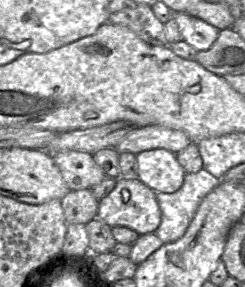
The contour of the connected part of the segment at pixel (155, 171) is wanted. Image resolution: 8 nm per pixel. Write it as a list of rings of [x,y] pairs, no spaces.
[[[156,148],[136,154],[138,165],[137,179],[154,192],[174,193],[184,183],[185,170],[179,164],[176,154]]]

